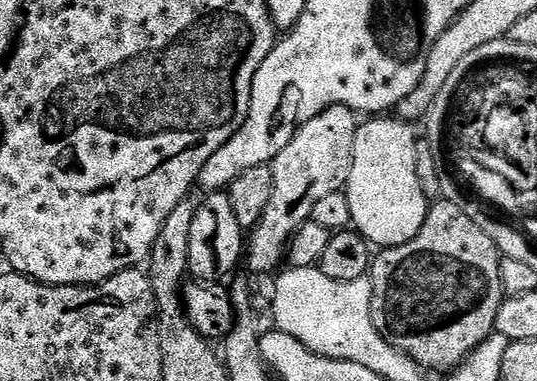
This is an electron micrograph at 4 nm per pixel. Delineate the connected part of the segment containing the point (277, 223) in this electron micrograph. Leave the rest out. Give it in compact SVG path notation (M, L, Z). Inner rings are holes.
M336 104L320 112L314 120L308 120L295 134L295 138L291 138L291 142L287 142L287 146L283 146L281 153L273 159L271 165L273 170L271 200L267 202L267 208L263 210L257 225L248 233L247 247L243 253L244 263L246 265L249 263L251 271L274 271L273 273L276 273L286 259L286 249L288 249L289 241L310 220L315 210L315 205L326 194L335 194L348 185L351 166L353 165L355 134L358 127L358 113L351 111L345 104Z

